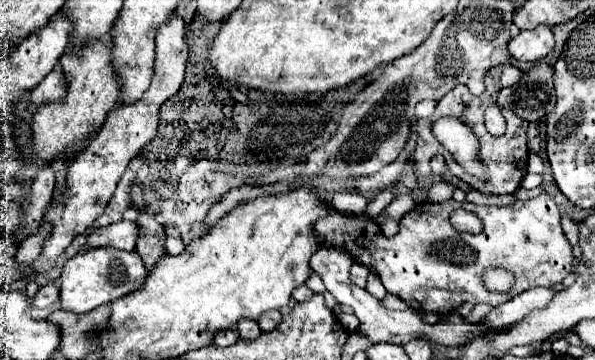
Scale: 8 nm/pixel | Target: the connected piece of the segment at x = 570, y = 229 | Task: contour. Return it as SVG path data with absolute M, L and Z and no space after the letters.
M563 217L563 231L565 231L565 237L571 245L577 245L579 241L579 227L575 221L571 221L569 217Z

